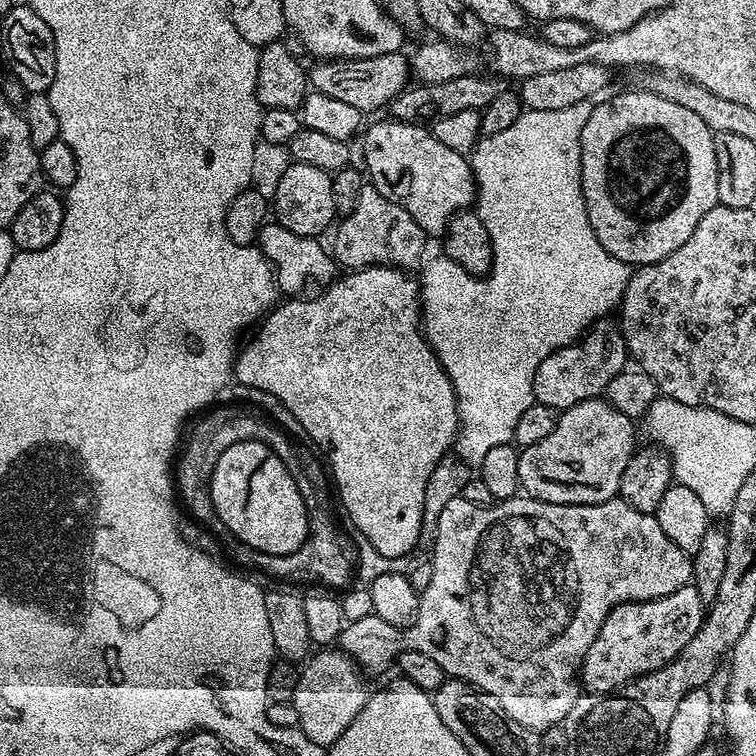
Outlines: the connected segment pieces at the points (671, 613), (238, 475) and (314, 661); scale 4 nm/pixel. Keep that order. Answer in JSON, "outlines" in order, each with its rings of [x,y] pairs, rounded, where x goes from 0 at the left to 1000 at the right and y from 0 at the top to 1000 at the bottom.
{"outlines":[[[[917,775],[892,780],[892,786],[881,786],[876,791],[819,799],[816,804],[811,804],[802,823],[796,823],[780,860],[775,860],[772,874],[767,877],[765,893],[771,914],[778,918],[810,915],[843,894],[852,894],[856,889],[881,881],[905,858],[907,849],[918,844],[918,839],[931,823],[933,813],[934,800],[925,794],[923,780]]],[[[327,582],[294,595],[276,635],[276,648],[286,687],[298,692],[325,722],[349,729],[354,735],[382,735],[392,731],[401,720],[409,718],[409,675],[402,668],[399,653],[394,653],[394,643],[384,622],[378,622],[373,606],[368,606],[368,601],[357,595],[357,590],[340,582]]],[[[451,860],[414,861],[401,874],[396,890],[385,930],[394,942],[394,962],[410,981],[421,981],[421,987],[433,991],[435,984],[452,976],[458,960],[474,950],[479,934],[484,934],[489,910],[481,906],[483,896],[472,877]]]]}

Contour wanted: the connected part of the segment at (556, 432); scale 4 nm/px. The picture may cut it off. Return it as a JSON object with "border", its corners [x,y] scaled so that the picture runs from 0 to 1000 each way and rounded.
{"border":[[[799,526],[765,532],[745,541],[737,549],[733,569],[728,569],[728,574],[722,574],[717,585],[706,585],[706,590],[687,599],[687,644],[704,660],[721,661],[729,667],[790,667],[816,660],[823,638],[823,622],[828,622],[828,611],[833,611],[836,599],[844,591],[841,565],[833,552],[812,542]]]}

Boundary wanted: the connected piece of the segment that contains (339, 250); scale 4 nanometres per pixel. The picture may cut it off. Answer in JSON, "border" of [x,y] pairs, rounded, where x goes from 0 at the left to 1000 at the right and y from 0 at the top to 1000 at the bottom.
{"border":[[[483,246],[479,257],[474,257],[468,278],[463,278],[463,283],[443,298],[438,312],[439,343],[455,357],[499,352],[530,357],[546,357],[545,354],[550,353],[554,356],[562,348],[561,327],[567,317],[558,299],[553,299],[553,294],[548,294],[548,288],[537,283],[537,278],[528,267],[500,257],[500,251],[491,246]]]}

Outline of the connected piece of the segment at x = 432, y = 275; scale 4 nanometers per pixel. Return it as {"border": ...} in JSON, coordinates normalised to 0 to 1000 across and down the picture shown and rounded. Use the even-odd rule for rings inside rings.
{"border":[[[771,132],[770,135],[759,135],[759,140],[749,140],[749,146],[706,146],[705,148],[693,146],[672,171],[664,172],[664,177],[640,180],[635,184],[630,190],[630,197],[622,204],[624,231],[630,235],[627,279],[639,288],[643,304],[651,316],[651,356],[646,358],[642,368],[622,364],[616,357],[611,357],[611,352],[606,352],[599,344],[591,341],[567,343],[560,351],[561,366],[554,366],[553,370],[558,403],[558,438],[566,456],[575,463],[582,483],[587,485],[587,493],[601,509],[603,541],[608,549],[606,586],[602,589],[601,598],[606,607],[616,615],[634,616],[653,590],[677,586],[680,563],[685,558],[685,553],[690,553],[694,542],[701,542],[701,537],[709,528],[706,495],[714,480],[733,463],[763,454],[772,440],[779,438],[788,425],[803,414],[799,413],[803,407],[813,409],[819,403],[820,396],[824,394],[828,378],[836,366],[837,356],[833,351],[812,341],[799,329],[796,320],[791,320],[791,315],[780,299],[780,288],[775,283],[775,267],[767,245],[767,184],[770,183],[770,167],[775,167],[775,156],[780,156],[783,144],[784,139],[778,132]]]}

